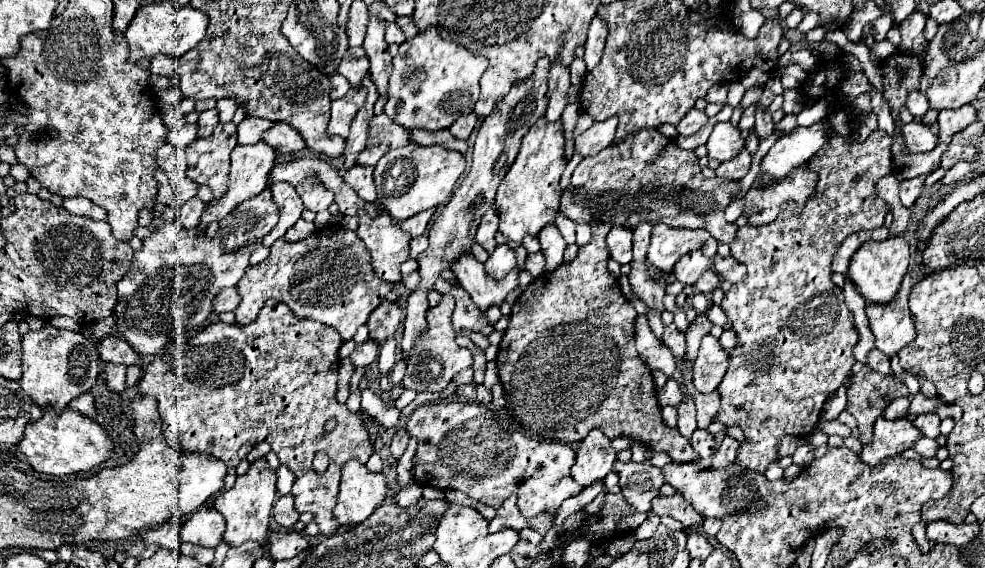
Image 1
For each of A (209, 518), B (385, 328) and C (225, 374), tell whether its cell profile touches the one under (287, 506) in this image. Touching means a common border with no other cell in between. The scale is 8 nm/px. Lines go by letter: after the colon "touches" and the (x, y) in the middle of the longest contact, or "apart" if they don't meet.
A: apart
B: apart
C: touches (294, 503)

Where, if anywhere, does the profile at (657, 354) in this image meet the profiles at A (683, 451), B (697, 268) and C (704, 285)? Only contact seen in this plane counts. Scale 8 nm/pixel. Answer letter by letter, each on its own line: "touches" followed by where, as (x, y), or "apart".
A: touches (635, 346)
B: apart
C: apart

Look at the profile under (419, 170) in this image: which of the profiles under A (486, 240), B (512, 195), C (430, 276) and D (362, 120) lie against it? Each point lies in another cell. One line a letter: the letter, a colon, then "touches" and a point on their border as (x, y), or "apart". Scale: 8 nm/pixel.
A: apart
B: apart
C: touches (450, 195)
D: apart

